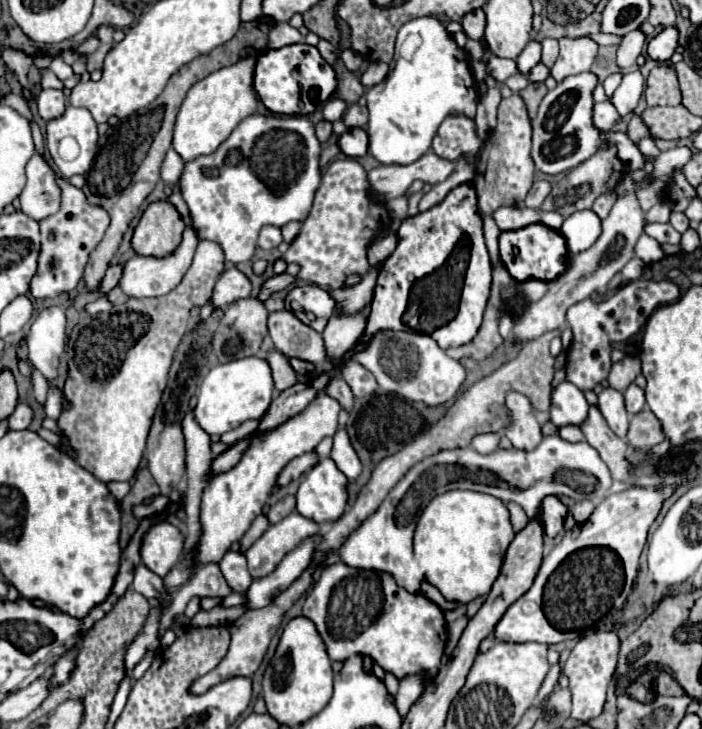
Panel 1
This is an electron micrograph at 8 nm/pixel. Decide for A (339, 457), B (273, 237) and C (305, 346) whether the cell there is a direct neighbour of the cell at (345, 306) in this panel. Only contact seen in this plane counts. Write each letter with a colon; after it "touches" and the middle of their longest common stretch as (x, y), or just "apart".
A: apart
B: apart
C: apart

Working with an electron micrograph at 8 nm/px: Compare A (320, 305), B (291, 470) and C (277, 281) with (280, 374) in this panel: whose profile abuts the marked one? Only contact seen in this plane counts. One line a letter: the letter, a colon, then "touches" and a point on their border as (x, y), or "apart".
A: apart
B: apart
C: apart

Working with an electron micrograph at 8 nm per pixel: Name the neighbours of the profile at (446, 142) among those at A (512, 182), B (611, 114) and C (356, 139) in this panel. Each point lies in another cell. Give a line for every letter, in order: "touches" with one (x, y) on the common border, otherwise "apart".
A: touches (481, 147)
B: apart
C: apart

